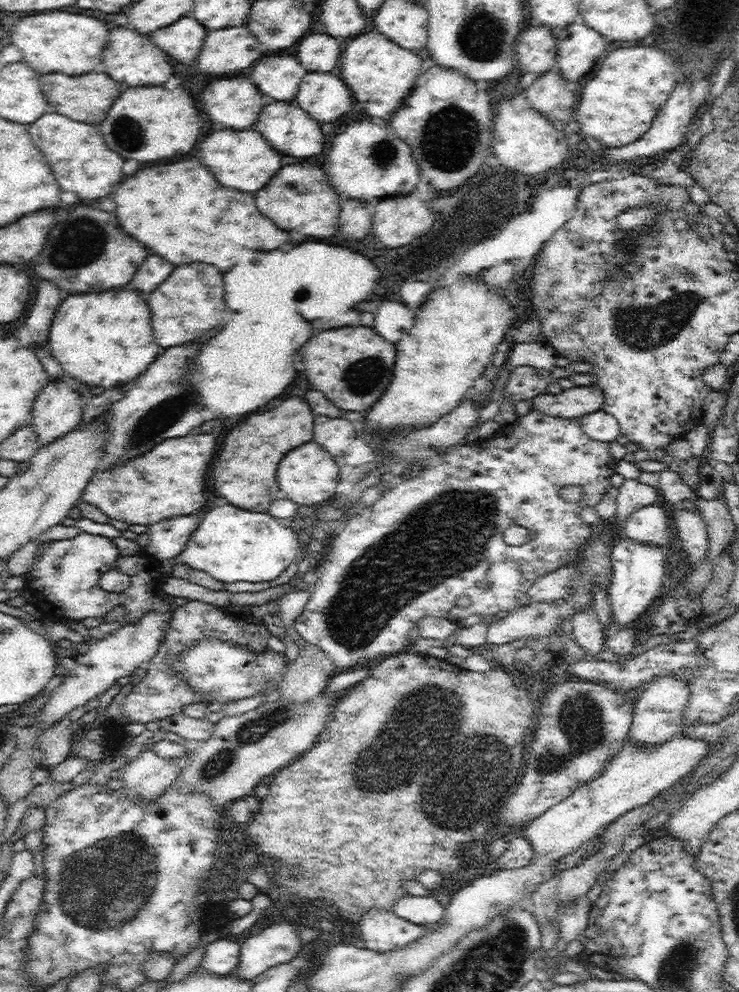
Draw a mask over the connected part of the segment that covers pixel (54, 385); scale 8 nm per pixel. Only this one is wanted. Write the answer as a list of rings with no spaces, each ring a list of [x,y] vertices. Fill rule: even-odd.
[[[52,379],[41,388],[30,418],[39,444],[49,444],[70,429],[77,428],[83,418],[84,400],[62,379]]]

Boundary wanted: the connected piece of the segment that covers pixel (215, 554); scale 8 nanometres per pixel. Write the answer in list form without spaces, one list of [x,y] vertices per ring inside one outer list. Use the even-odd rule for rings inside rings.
[[[232,504],[212,508],[204,514],[204,518],[198,524],[198,530],[189,538],[188,545],[177,554],[177,563],[184,563],[194,570],[204,570],[210,576],[221,582],[271,582],[278,577],[301,555],[304,544],[301,539],[290,530],[278,524],[278,520],[270,514],[251,512],[237,508]]]

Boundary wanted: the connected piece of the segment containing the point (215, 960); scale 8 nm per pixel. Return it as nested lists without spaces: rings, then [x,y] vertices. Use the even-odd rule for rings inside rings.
[[[224,937],[211,942],[206,948],[198,968],[212,974],[225,976],[236,968],[240,956],[240,942]]]

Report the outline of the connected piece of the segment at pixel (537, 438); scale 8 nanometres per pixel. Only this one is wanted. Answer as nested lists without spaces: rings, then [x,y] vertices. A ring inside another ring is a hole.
[[[531,409],[525,416],[518,416],[510,425],[502,426],[493,437],[480,438],[478,441],[472,441],[471,443],[444,448],[444,452],[440,452],[430,463],[425,464],[413,474],[396,480],[394,486],[389,491],[384,492],[372,507],[357,508],[349,513],[346,516],[346,525],[340,528],[333,540],[329,541],[328,549],[321,560],[322,566],[319,573],[320,578],[316,583],[316,590],[311,592],[304,612],[294,620],[294,627],[298,634],[304,638],[306,643],[322,649],[322,652],[325,656],[328,656],[328,660],[336,666],[339,672],[349,671],[361,666],[369,667],[381,658],[402,652],[405,646],[414,642],[416,639],[416,624],[426,616],[446,618],[456,623],[457,621],[463,621],[472,614],[490,616],[490,614],[494,615],[497,612],[506,611],[510,613],[514,609],[526,605],[528,603],[526,592],[530,590],[530,586],[539,577],[578,560],[583,546],[591,536],[591,526],[583,522],[579,516],[580,512],[585,506],[596,507],[598,505],[606,490],[611,486],[610,478],[616,474],[614,468],[616,468],[617,461],[610,455],[608,443],[590,439],[586,432],[580,429],[580,423],[578,422],[580,422],[580,419],[577,417],[571,419],[553,417],[536,409]],[[564,486],[582,486],[584,490],[582,498],[576,503],[566,503],[560,497],[560,490]],[[512,524],[518,524],[534,532],[535,540],[522,544],[522,546],[506,545],[504,531]],[[504,560],[518,562],[520,568],[522,568],[522,580],[520,580],[520,586],[516,590],[510,590],[510,586],[506,586],[506,580],[496,578],[496,566],[500,566]],[[460,596],[470,597],[468,607],[458,606],[456,600]]]

